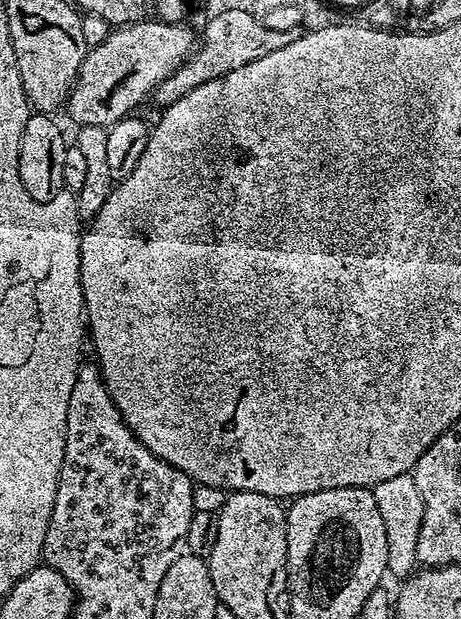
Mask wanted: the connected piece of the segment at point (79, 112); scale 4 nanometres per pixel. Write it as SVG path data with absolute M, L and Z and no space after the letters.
M140 21L137 23L124 23L116 26L99 44L92 46L83 59L83 64L79 70L79 76L76 77L71 85L71 90L67 96L65 104L66 110L71 110L71 119L75 123L80 123L83 127L100 127L106 129L111 127L117 121L121 121L125 116L132 114L135 106L143 98L150 96L155 87L169 73L173 73L181 64L191 56L192 51L197 46L196 32L191 32L187 28L186 22L164 23L154 21L147 23Z

